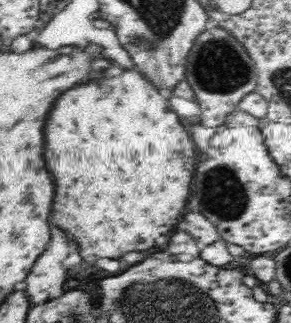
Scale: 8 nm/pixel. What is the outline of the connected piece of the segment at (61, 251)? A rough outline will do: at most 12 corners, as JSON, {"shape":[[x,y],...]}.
{"shape":[[69,238],[51,242],[27,276],[32,306],[64,294]]}

